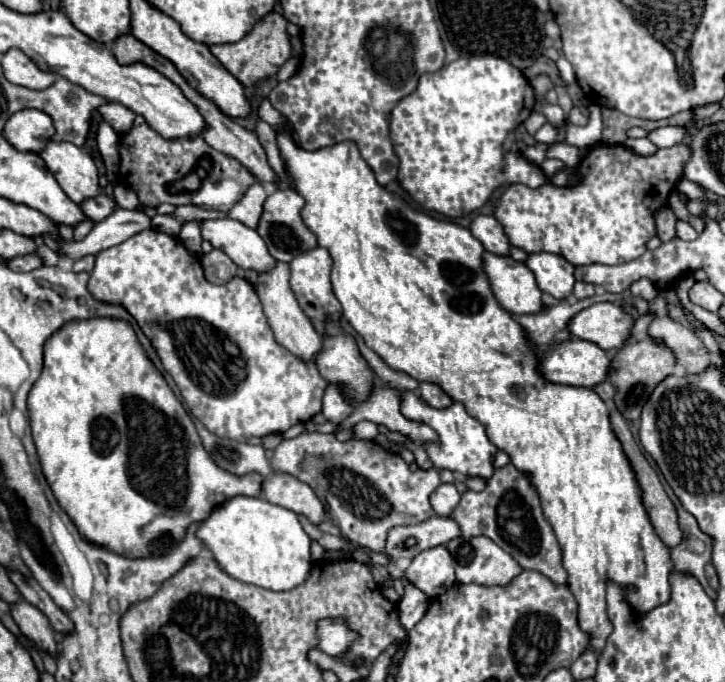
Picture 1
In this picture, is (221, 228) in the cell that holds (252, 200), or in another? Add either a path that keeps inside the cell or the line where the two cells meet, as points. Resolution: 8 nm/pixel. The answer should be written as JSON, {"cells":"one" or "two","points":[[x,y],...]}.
{"cells":"two","points":[[228,216],[231,217],[231,219],[241,221],[243,225],[246,225],[251,229],[256,229]]}

